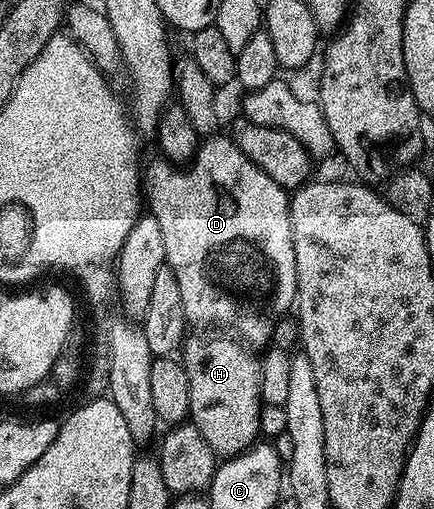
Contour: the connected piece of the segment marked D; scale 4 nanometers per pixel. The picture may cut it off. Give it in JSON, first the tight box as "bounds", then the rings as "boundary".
{"bounds":[145,133,297,349],"boundary":[[[219,133],[214,137],[207,137],[199,144],[199,150],[195,152],[195,158],[186,164],[182,169],[172,165],[162,157],[156,157],[151,164],[145,167],[145,203],[150,214],[157,217],[157,222],[161,225],[161,233],[165,240],[166,266],[173,269],[173,274],[177,277],[177,285],[181,285],[181,309],[185,309],[185,317],[188,324],[195,323],[228,323],[232,327],[234,334],[238,336],[244,344],[255,349],[263,349],[271,343],[271,335],[275,332],[275,324],[288,314],[287,310],[295,307],[295,290],[297,289],[297,265],[295,264],[295,254],[293,253],[293,229],[291,228],[291,200],[289,192],[269,173],[257,169],[241,149],[226,134]]]}

